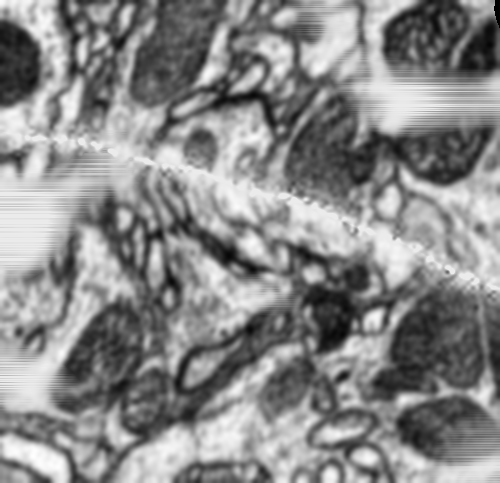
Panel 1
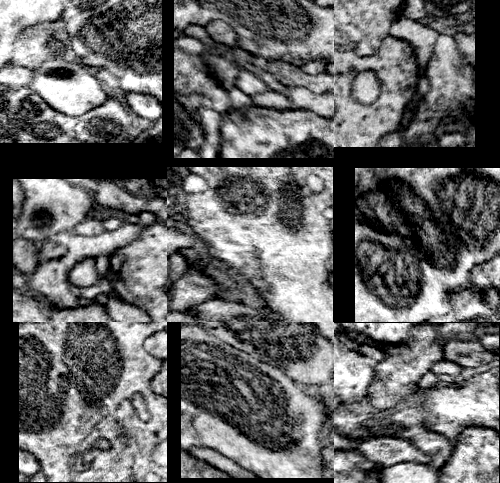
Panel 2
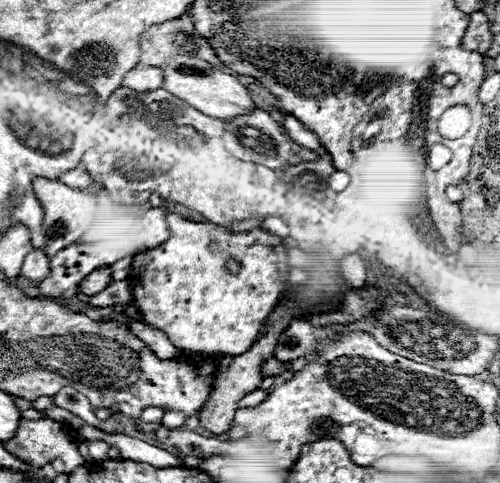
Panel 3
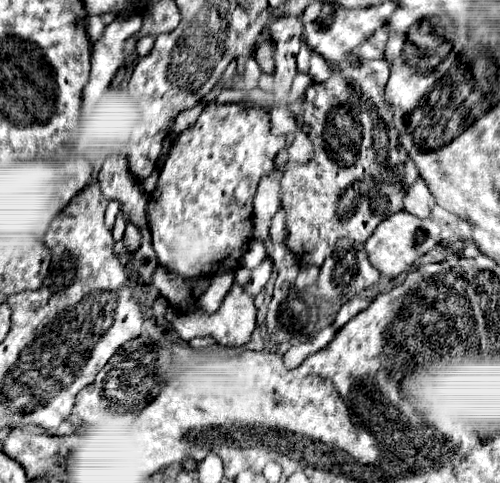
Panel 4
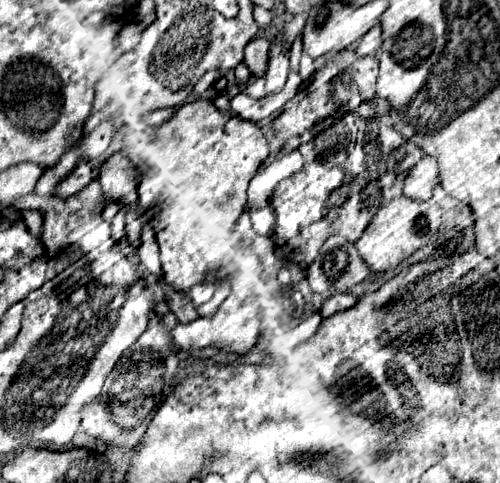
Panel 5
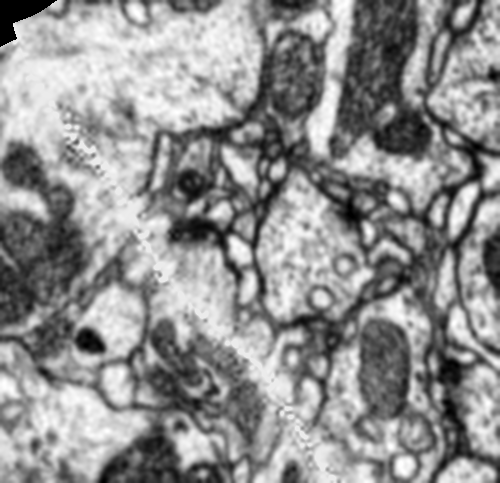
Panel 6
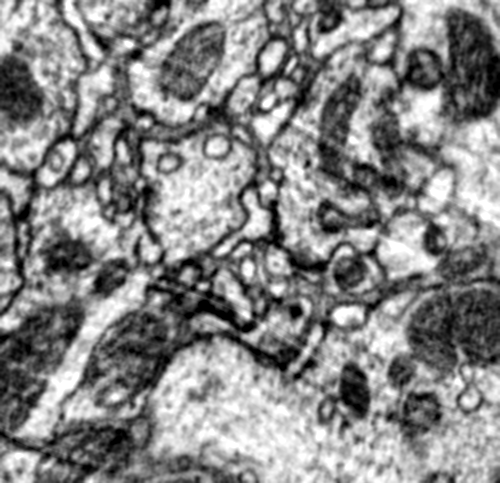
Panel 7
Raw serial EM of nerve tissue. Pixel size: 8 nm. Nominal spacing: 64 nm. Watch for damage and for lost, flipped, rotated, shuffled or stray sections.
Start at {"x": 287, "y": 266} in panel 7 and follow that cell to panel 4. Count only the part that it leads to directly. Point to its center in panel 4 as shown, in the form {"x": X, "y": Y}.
{"x": 260, "y": 278}

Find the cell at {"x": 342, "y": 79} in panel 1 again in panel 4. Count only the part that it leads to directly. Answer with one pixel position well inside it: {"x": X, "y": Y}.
{"x": 372, "y": 49}

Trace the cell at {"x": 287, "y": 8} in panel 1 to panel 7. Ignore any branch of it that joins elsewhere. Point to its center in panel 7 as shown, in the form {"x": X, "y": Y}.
{"x": 304, "y": 5}

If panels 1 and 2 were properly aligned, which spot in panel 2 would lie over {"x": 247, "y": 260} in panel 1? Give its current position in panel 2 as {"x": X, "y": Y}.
{"x": 412, "y": 71}

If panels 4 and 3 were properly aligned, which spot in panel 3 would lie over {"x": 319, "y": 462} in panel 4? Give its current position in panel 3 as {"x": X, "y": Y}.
{"x": 426, "y": 111}

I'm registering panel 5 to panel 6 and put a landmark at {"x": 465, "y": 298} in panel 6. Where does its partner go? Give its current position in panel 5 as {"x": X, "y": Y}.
{"x": 90, "y": 89}

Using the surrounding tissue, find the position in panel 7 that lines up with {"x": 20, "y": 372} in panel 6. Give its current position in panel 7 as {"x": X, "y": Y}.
{"x": 499, "y": 248}

